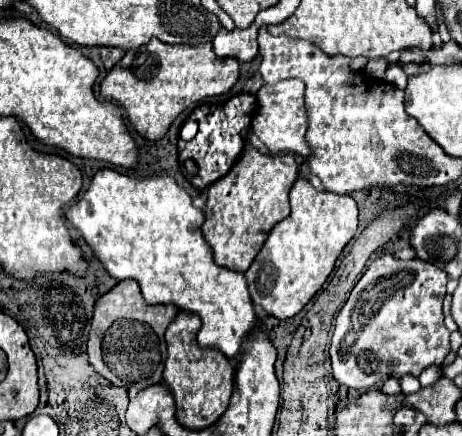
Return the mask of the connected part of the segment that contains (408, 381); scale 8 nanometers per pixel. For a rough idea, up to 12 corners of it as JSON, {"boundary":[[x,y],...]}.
{"boundary":[[412,375],[401,378],[404,394],[415,393],[421,388],[418,378]]}

